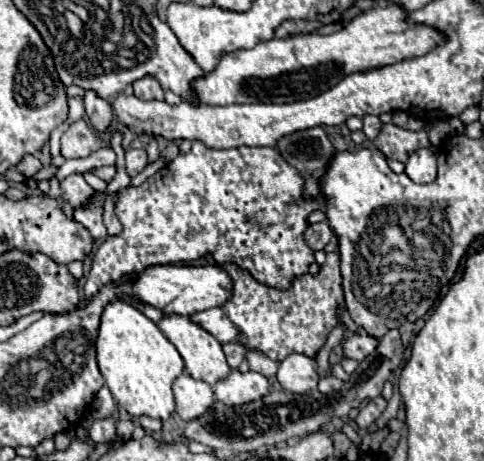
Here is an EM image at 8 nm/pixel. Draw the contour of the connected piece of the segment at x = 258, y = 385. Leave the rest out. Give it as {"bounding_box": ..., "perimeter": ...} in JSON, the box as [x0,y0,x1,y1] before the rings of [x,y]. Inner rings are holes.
{"bounding_box":[213,370,269,406],"perimeter":[[[231,370],[227,378],[219,380],[213,388],[215,398],[227,402],[229,406],[239,406],[243,402],[251,402],[269,392],[267,378],[259,372],[239,372]]]}

